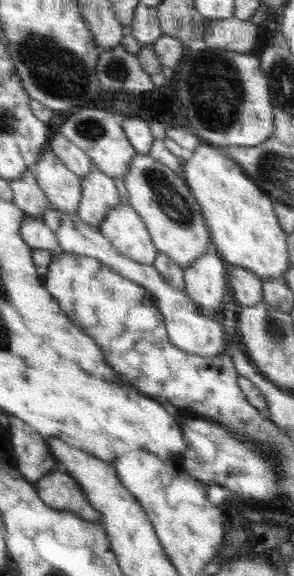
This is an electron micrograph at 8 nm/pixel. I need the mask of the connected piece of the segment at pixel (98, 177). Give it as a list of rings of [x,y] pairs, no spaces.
[[[96,167],[90,170],[88,176],[81,178],[81,183],[82,198],[75,213],[86,225],[99,229],[108,212],[121,203],[118,189],[114,185],[114,179]]]

